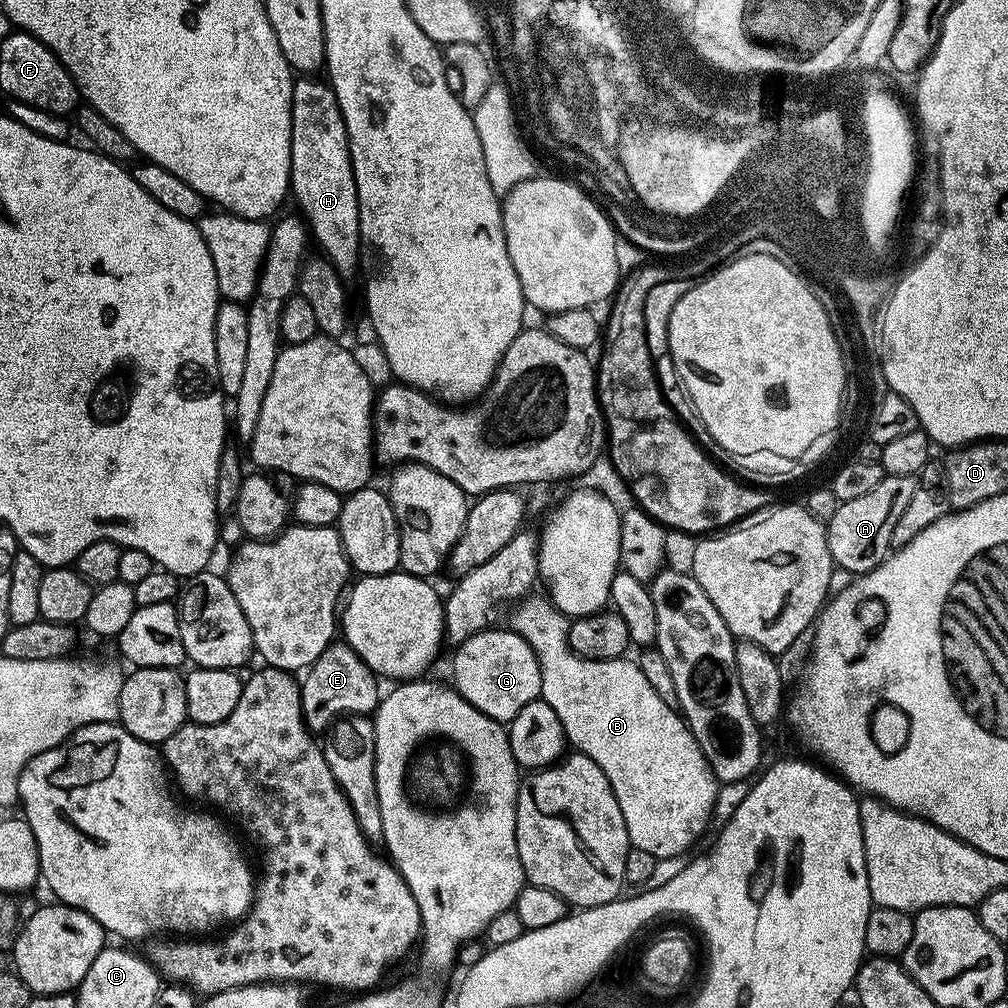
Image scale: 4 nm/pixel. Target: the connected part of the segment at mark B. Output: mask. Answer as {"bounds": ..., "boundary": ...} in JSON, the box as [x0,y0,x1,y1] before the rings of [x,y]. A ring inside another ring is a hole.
{"bounds":[510,595,718,861],"boundary":[[[529,595],[511,609],[510,628],[529,643],[537,656],[541,667],[540,695],[550,710],[558,714],[565,741],[586,758],[594,758],[602,774],[606,774],[606,782],[610,782],[610,790],[614,790],[614,798],[618,798],[618,810],[622,810],[622,822],[626,822],[631,847],[654,854],[656,861],[684,856],[687,848],[707,830],[708,823],[713,823],[712,811],[718,791],[716,776],[688,723],[676,708],[666,706],[666,702],[658,698],[635,659],[591,660],[578,655],[568,641],[569,617],[559,612],[551,600],[536,595]]]}

